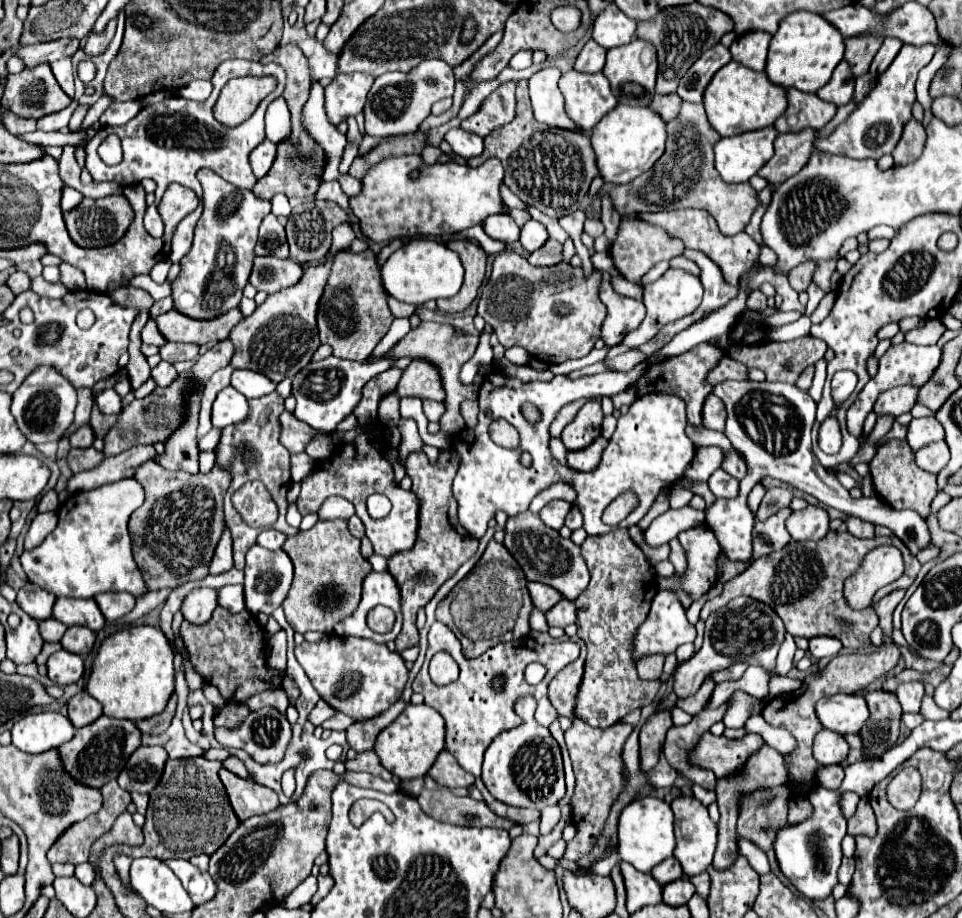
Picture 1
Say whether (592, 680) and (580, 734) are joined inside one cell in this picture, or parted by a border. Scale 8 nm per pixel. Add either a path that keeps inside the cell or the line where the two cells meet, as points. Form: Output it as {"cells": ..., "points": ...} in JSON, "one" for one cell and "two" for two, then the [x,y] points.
{"cells":"two","points":[[573,719],[583,720],[586,724],[601,729],[609,728],[610,726],[617,724],[619,721],[622,721]]}

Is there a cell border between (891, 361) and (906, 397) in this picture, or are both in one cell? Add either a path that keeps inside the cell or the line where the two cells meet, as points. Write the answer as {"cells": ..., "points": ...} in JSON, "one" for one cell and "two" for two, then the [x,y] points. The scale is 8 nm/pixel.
{"cells":"two","points":[[873,410],[876,400],[884,392],[886,392],[886,390],[891,390],[892,388],[897,388],[898,386],[905,385],[915,386],[919,389]]}

